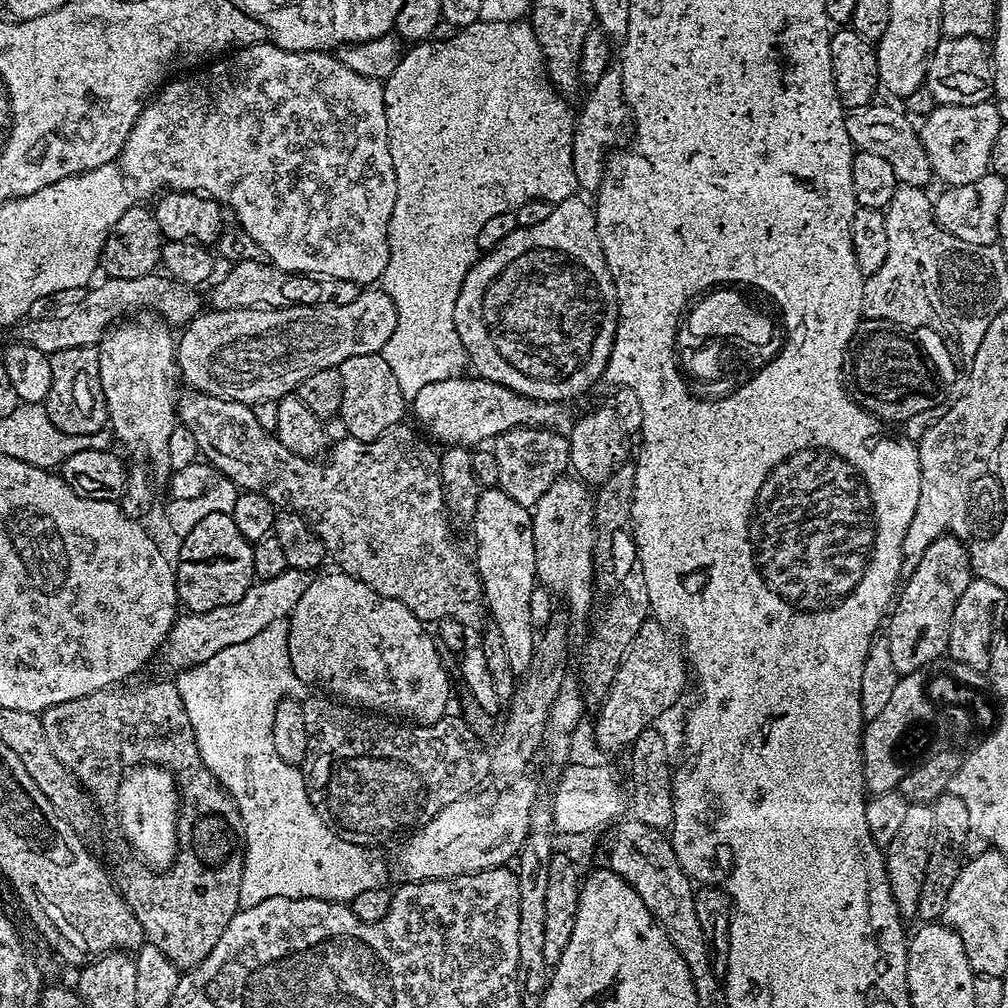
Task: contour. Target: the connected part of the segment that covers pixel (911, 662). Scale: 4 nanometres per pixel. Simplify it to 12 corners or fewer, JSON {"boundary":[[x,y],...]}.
{"boundary":[[936,539],[886,620],[897,677],[947,653],[969,549]]}

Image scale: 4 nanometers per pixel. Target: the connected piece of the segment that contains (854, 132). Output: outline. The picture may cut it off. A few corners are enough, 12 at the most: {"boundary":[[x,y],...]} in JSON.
{"boundary":[[873,102],[847,113],[853,149],[927,189],[932,163],[913,121]]}

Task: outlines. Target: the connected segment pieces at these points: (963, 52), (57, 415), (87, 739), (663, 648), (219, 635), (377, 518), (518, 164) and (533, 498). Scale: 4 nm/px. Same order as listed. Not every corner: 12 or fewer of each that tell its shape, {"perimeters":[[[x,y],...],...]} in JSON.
{"perimeters":[[[978,36],[941,39],[926,91],[937,105],[991,101],[992,49]],[[96,346],[51,353],[50,421],[109,427]],[[175,679],[42,713],[77,781],[178,774],[172,867],[106,864],[147,943],[191,970],[241,909],[244,827]],[[654,618],[626,650],[596,720],[627,749],[676,704],[686,656]],[[288,568],[238,602],[184,614],[162,657],[193,668],[291,617],[313,577]],[[252,406],[178,420],[237,489],[419,620],[485,619],[440,457],[405,426],[286,450]],[[531,23],[416,42],[383,81],[383,356],[465,371],[478,230],[577,195]],[[512,428],[491,445],[499,488],[531,509],[569,471],[567,435]]]}

